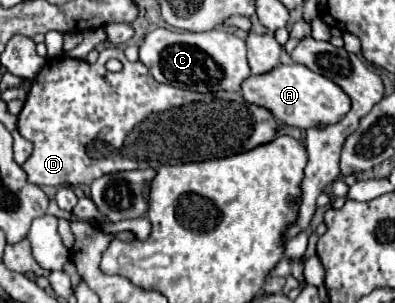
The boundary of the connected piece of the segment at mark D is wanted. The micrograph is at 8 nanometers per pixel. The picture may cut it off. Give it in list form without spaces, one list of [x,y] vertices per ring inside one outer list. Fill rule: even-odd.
[[[108,47],[100,51],[100,57],[94,65],[70,59],[54,57],[48,59],[42,71],[30,85],[28,97],[18,117],[18,131],[24,139],[34,145],[32,155],[22,165],[28,181],[34,185],[90,185],[94,179],[128,169],[158,169],[162,165],[180,165],[190,161],[208,161],[216,157],[228,157],[254,149],[262,143],[274,139],[276,119],[270,111],[256,107],[240,93],[194,93],[172,85],[158,83],[146,65],[130,63],[120,47]],[[108,59],[120,59],[124,71],[110,73],[104,63]]]

